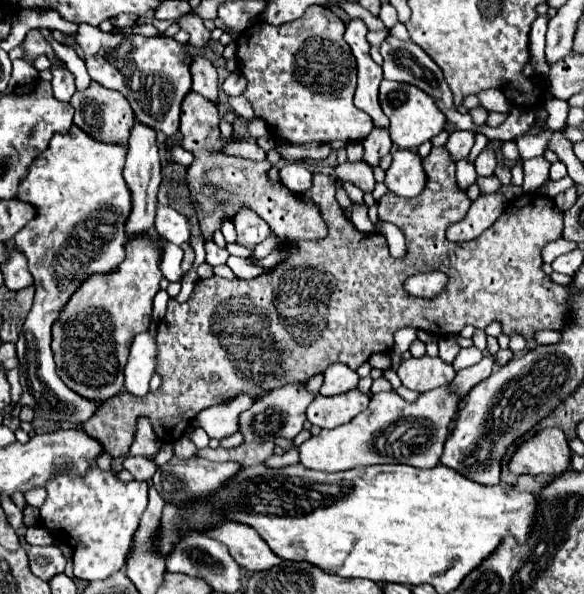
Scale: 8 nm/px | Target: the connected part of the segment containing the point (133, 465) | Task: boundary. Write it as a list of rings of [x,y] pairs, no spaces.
[[[127,457],[123,461],[123,467],[137,479],[137,481],[151,481],[155,471],[157,471],[157,465],[153,459],[147,459],[147,457]]]

